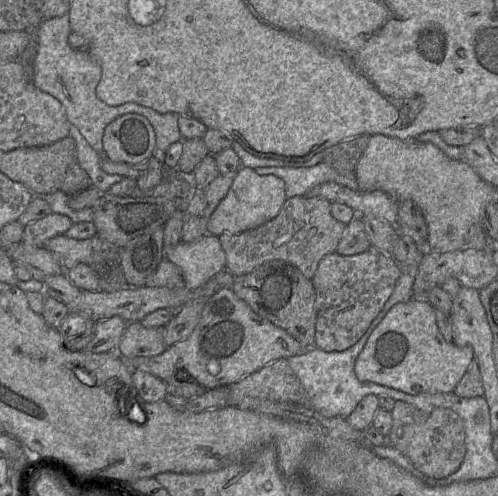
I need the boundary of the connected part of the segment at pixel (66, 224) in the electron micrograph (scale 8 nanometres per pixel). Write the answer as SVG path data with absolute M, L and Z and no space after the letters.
M51 212L44 218L24 226L21 242L24 245L44 247L48 239L64 234L72 224L67 216Z

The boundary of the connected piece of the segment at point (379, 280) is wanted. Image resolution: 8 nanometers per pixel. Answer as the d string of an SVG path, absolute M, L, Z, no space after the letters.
M374 246L351 256L335 251L323 257L312 278L316 295L316 347L341 352L356 344L392 295L401 273L402 267L393 257Z

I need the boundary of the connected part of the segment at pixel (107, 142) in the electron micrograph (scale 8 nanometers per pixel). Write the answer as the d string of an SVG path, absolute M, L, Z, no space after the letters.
M128 113L105 127L102 144L106 159L118 163L139 164L155 155L155 132L145 117Z

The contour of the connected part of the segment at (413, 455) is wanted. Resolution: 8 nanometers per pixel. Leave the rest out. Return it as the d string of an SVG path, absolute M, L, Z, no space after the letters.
M396 401L391 414L391 446L406 456L416 469L431 478L440 479L460 468L466 454L466 433L463 421L456 412L436 408L427 414L408 403Z

